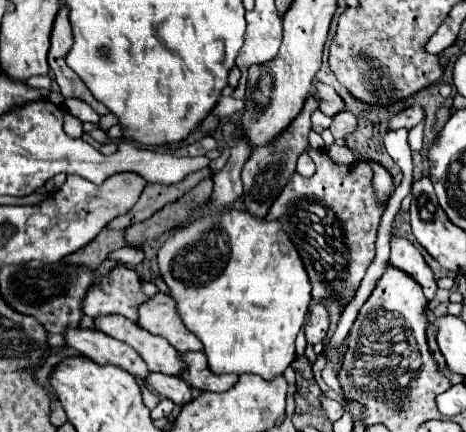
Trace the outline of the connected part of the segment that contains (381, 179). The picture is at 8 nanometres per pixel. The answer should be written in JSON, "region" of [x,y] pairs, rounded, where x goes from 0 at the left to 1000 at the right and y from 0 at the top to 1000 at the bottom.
{"region":[[[790,375],[803,394],[803,431],[807,431],[807,449],[815,449],[815,458],[828,458],[845,444],[845,426],[841,426],[841,407],[833,403],[833,394],[807,375]]]}

